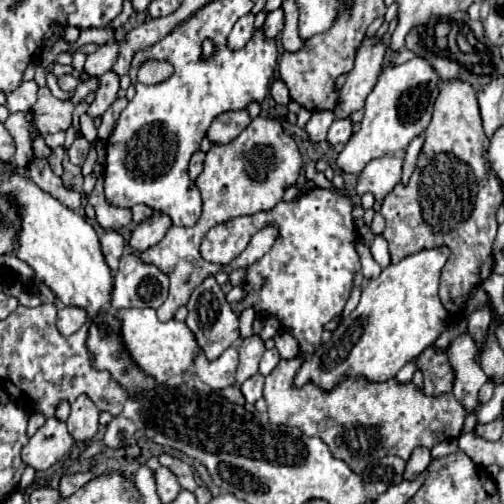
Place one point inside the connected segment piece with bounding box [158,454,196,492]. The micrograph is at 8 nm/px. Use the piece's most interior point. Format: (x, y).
(182, 470)

